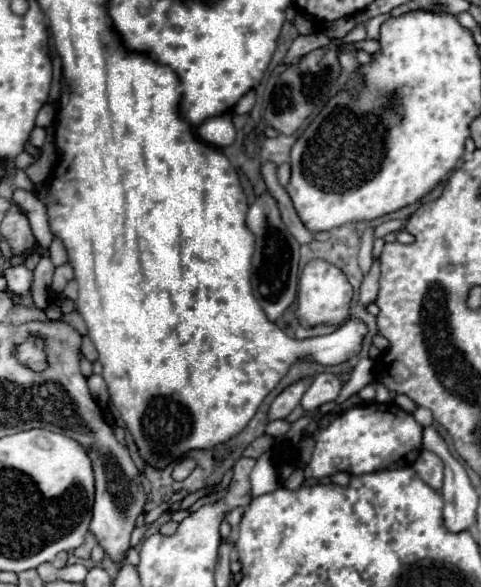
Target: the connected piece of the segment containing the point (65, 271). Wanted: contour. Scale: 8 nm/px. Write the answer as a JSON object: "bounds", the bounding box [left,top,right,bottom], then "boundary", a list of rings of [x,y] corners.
{"bounds":[52,263,74,293],"boundary":[[[64,263],[64,265],[56,267],[56,269],[54,269],[54,279],[52,279],[52,289],[54,289],[56,293],[62,293],[62,289],[66,287],[66,283],[68,283],[72,277],[74,277],[74,269],[72,269],[70,263]]]}

